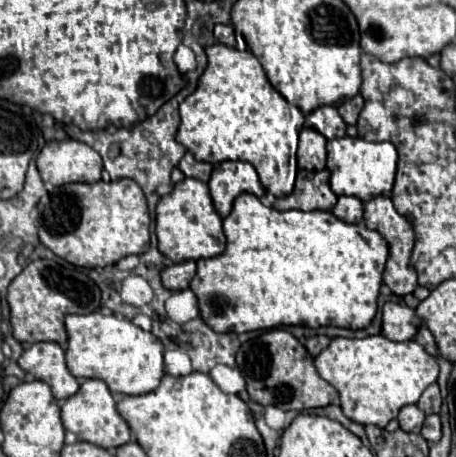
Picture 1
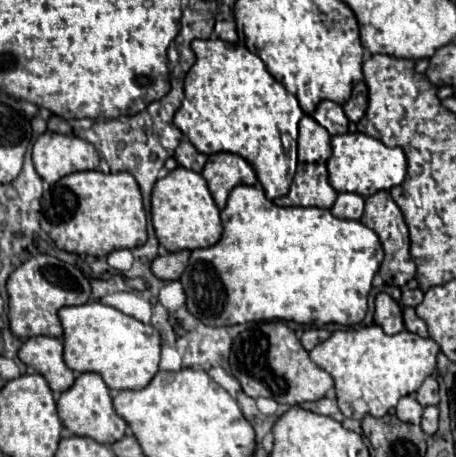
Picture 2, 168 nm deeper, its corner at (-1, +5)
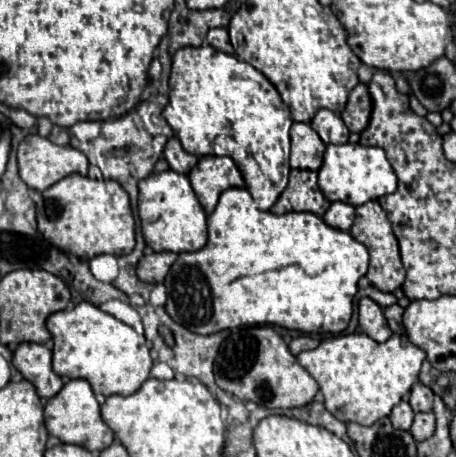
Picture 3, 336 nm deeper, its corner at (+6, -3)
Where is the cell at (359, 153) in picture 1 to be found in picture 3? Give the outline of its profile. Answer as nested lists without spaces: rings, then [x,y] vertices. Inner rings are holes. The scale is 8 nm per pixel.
[[[328,144],[324,152],[324,164],[318,170],[318,186],[326,200],[330,202],[346,202],[352,206],[360,206],[368,200],[378,200],[386,194],[396,192],[398,178],[384,156],[384,150],[378,146],[362,146],[362,144]]]

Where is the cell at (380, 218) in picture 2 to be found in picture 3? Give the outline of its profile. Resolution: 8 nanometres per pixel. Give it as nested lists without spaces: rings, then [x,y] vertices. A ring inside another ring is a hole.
[[[370,200],[362,206],[356,206],[356,220],[350,228],[350,234],[362,242],[368,252],[370,252],[370,268],[368,268],[368,274],[366,278],[372,282],[372,286],[376,286],[378,290],[382,292],[394,292],[396,288],[400,288],[404,284],[404,278],[406,278],[406,270],[400,262],[400,252],[398,252],[398,240],[392,232],[392,224],[384,212],[384,208],[376,202],[376,200]]]

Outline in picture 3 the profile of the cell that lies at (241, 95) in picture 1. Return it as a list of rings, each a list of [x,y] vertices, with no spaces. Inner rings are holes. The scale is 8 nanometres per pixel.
[[[210,44],[180,48],[172,60],[170,102],[162,116],[186,152],[198,158],[232,158],[260,210],[268,210],[286,188],[292,116],[272,82],[252,64],[224,54]]]

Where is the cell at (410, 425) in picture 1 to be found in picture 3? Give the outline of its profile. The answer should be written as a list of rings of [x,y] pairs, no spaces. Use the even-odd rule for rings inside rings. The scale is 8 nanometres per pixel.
[[[400,402],[398,406],[392,408],[390,412],[390,422],[394,428],[400,428],[400,430],[410,430],[412,422],[414,422],[414,412],[410,408],[408,402]]]

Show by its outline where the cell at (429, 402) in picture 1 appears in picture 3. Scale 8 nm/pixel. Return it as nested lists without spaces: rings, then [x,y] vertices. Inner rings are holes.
[[[416,382],[410,390],[410,406],[414,412],[430,412],[432,398],[434,398],[434,392],[428,386],[424,386],[422,382]]]

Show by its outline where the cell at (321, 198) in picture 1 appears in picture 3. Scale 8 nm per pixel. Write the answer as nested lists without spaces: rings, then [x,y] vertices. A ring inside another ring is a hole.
[[[292,170],[290,182],[286,190],[280,194],[278,202],[270,208],[274,214],[286,214],[290,212],[312,212],[316,216],[324,216],[330,202],[324,198],[324,194],[318,188],[316,172],[312,170]]]

